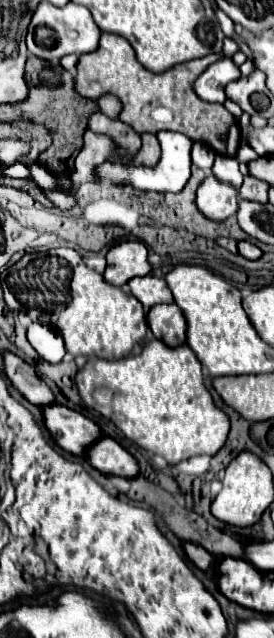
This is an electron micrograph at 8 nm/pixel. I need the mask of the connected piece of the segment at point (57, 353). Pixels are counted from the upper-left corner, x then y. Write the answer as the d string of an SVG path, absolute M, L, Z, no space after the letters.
M32 324L28 328L28 342L40 354L40 358L44 358L50 364L62 362L62 358L66 354L66 346L62 342L62 336L52 326Z

